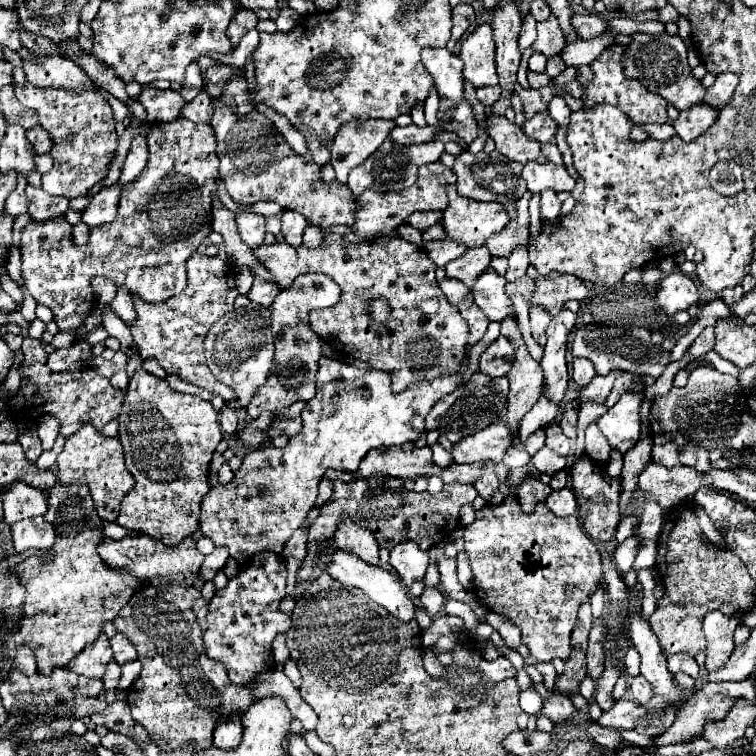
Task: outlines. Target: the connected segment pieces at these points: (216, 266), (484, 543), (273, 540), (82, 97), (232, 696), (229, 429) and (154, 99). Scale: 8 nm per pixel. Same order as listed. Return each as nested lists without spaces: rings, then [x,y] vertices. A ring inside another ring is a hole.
[[[193,254],[187,262],[187,280],[187,288],[167,302],[147,304],[141,298],[133,298],[137,310],[137,324],[131,328],[135,348],[139,350],[141,358],[155,358],[167,374],[179,374],[187,382],[207,388],[209,392],[219,394],[227,402],[231,402],[235,400],[235,394],[227,390],[221,382],[217,382],[213,374],[207,374],[209,368],[205,364],[203,340],[209,328],[221,316],[233,310],[233,302],[239,294],[235,286],[235,264],[217,256],[211,258]]]
[[[507,496],[503,504],[487,504],[475,514],[475,522],[463,528],[463,538],[465,550],[469,552],[471,560],[473,590],[477,594],[477,600],[489,610],[507,616],[521,630],[521,640],[529,648],[533,658],[537,658],[539,662],[561,658],[565,662],[567,654],[571,654],[569,638],[571,626],[575,626],[577,610],[585,600],[589,600],[589,596],[597,588],[597,582],[603,578],[601,556],[595,542],[591,540],[591,536],[587,536],[577,516],[559,518],[543,502],[537,504],[537,510],[533,514],[523,514],[517,498]]]
[[[321,356],[317,364],[319,364],[319,372],[315,378],[317,394],[313,396],[313,400],[307,402],[301,414],[303,430],[297,436],[293,436],[285,448],[275,448],[270,445],[254,449],[251,454],[245,456],[241,468],[235,472],[231,482],[211,486],[211,490],[203,498],[199,530],[203,532],[203,536],[211,538],[215,546],[227,546],[229,554],[239,564],[245,564],[247,560],[251,560],[251,556],[257,556],[259,552],[275,552],[277,556],[281,556],[291,534],[301,526],[309,510],[315,506],[319,482],[329,468],[355,472],[359,468],[359,462],[365,458],[369,450],[415,442],[425,432],[425,416],[431,412],[433,404],[459,386],[461,372],[467,366],[465,362],[453,376],[435,378],[433,382],[413,384],[403,394],[393,394],[391,376],[387,372],[359,370],[341,360],[325,356]]]
[[[25,84],[23,88],[17,86],[15,94],[25,108],[39,114],[39,124],[55,142],[51,148],[55,164],[47,174],[43,174],[43,190],[53,196],[65,196],[67,200],[85,196],[107,176],[111,158],[117,150],[117,132],[109,102],[101,96],[101,92],[75,94],[55,88],[37,88],[33,84]]]
[[[133,534],[133,536],[119,538],[119,540],[103,538],[103,540],[99,540],[97,552],[109,568],[127,570],[131,576],[135,576],[143,584],[143,588],[139,588],[139,592],[135,592],[135,596],[129,600],[129,604],[123,608],[123,612],[119,612],[119,616],[113,620],[117,632],[125,634],[135,644],[135,648],[139,652],[139,660],[143,664],[141,676],[135,680],[135,684],[127,692],[127,704],[131,706],[133,720],[149,732],[151,740],[161,750],[185,748],[187,744],[195,744],[195,752],[211,748],[211,740],[213,740],[211,730],[215,728],[215,718],[243,714],[255,702],[255,698],[249,688],[239,688],[237,684],[231,684],[223,664],[211,660],[205,654],[203,632],[191,610],[193,600],[197,600],[201,596],[201,588],[205,584],[199,578],[203,554],[197,550],[195,540],[191,536],[187,536],[177,546],[165,546],[165,544],[161,544],[161,540]]]
[[[225,406],[225,408],[219,412],[219,418],[221,418],[221,426],[223,426],[225,434],[235,436],[235,434],[237,434],[237,412]]]
[[[149,86],[143,88],[139,102],[147,110],[147,122],[149,124],[181,118],[181,110],[187,104],[181,98],[181,94],[175,92],[175,90],[155,90],[155,88],[149,88]]]

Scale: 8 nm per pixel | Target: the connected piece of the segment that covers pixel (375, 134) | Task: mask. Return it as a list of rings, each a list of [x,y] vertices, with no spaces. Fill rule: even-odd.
[[[369,120],[363,126],[347,122],[347,126],[339,130],[331,148],[331,164],[341,184],[347,182],[351,168],[359,166],[379,144],[383,144],[391,128],[395,128],[393,120]]]

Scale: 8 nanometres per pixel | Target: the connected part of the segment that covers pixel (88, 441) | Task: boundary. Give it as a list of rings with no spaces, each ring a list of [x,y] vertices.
[[[85,424],[79,432],[67,438],[63,452],[57,458],[57,480],[63,486],[87,484],[101,520],[115,522],[119,516],[119,504],[123,496],[135,486],[133,476],[123,464],[123,446],[117,438],[105,438],[91,424]]]

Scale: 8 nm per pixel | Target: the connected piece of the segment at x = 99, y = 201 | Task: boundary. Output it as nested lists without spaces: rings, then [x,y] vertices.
[[[117,184],[109,188],[101,188],[99,194],[95,194],[89,206],[83,210],[83,222],[87,226],[101,226],[113,222],[117,216],[119,194],[121,194],[121,186]]]

